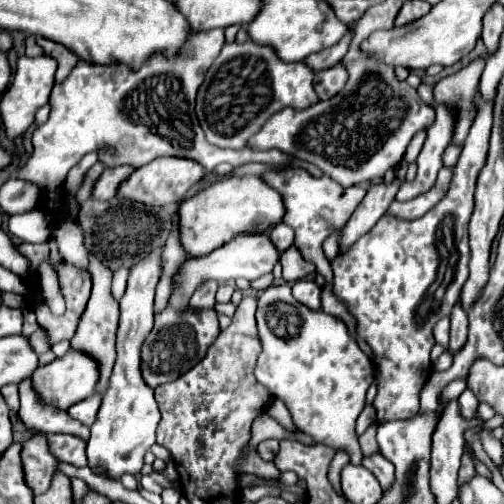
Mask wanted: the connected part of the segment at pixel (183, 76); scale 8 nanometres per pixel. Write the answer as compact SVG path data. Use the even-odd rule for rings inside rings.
M224 29L202 31L192 35L182 45L178 55L150 55L150 59L138 71L130 71L130 67L124 63L98 65L80 59L72 73L62 83L54 85L50 95L50 117L44 125L34 129L34 153L30 155L28 163L20 167L16 177L36 183L42 189L46 207L58 213L60 205L56 203L62 183L66 181L66 173L98 145L112 145L118 149L118 155L98 155L104 167L142 167L162 155L192 159L206 171L214 171L220 163L230 163L232 167L252 161L290 165L294 157L278 149L258 151L254 147L244 147L240 151L232 151L218 149L206 141L194 113L194 99L206 69L220 53L222 45ZM124 137L128 137L128 143L124 143Z

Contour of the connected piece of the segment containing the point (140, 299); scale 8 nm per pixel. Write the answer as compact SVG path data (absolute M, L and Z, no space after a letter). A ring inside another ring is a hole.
M160 249L150 257L142 259L130 269L128 287L124 297L120 299L120 321L116 335L116 363L110 375L110 387L106 389L102 407L98 411L96 423L90 427L92 435L88 441L88 465L100 465L108 477L120 479L122 473L140 473L144 465L144 453L154 443L154 431L160 421L160 411L154 401L154 391L146 387L140 371L140 349L142 339L150 335L154 321L154 291L160 279Z

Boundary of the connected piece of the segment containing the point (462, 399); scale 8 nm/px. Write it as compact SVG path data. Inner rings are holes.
M466 389L460 397L458 397L458 403L460 403L460 413L466 417L466 419L472 419L474 413L476 413L476 405L478 405L478 399L474 397L474 393L470 389Z

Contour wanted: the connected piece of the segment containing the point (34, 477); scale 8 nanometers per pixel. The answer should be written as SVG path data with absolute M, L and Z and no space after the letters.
M34 435L22 445L22 465L26 483L32 487L34 495L48 491L52 477L58 471L58 461L50 455L44 435Z

